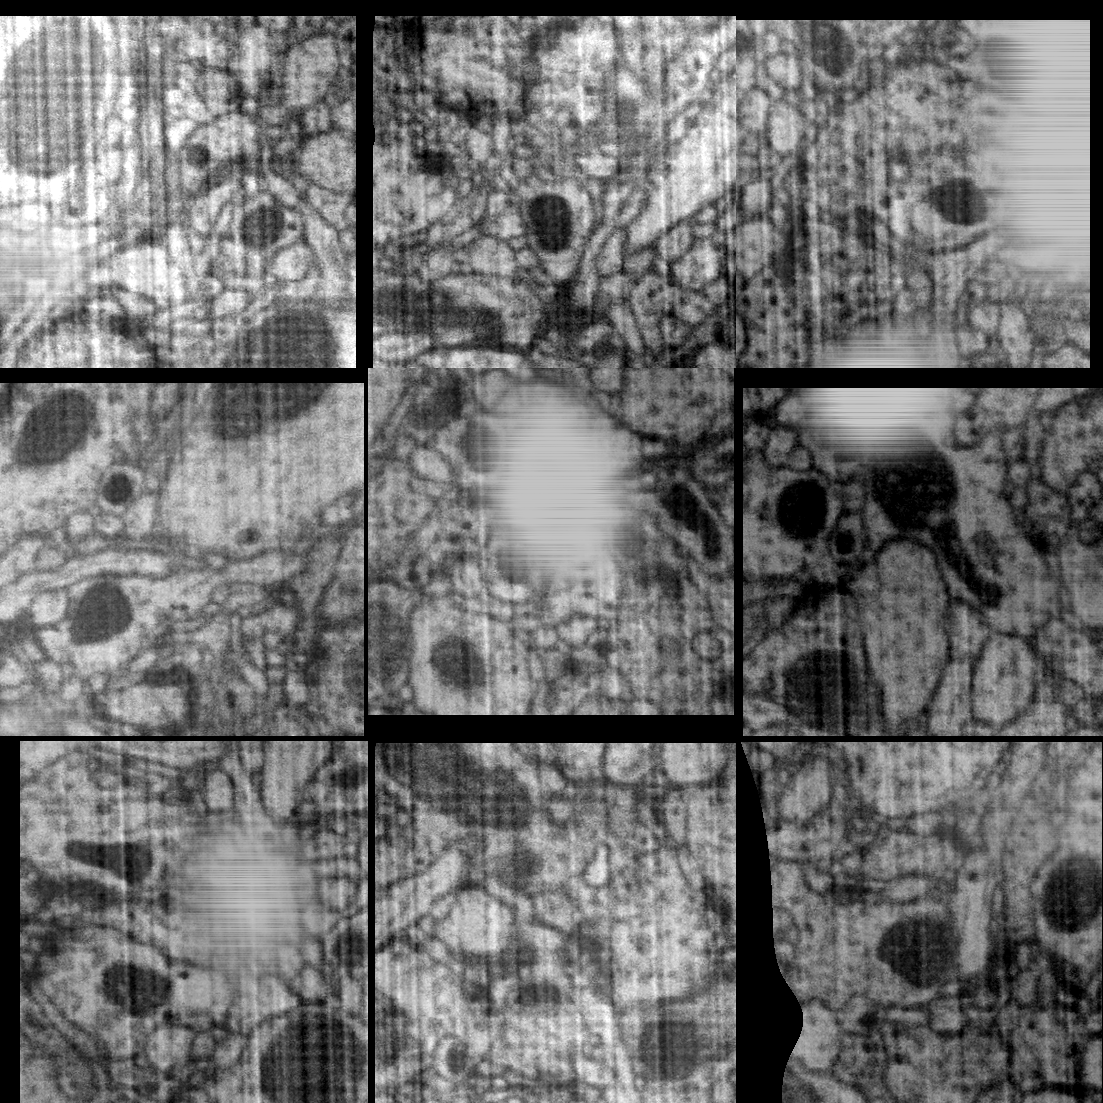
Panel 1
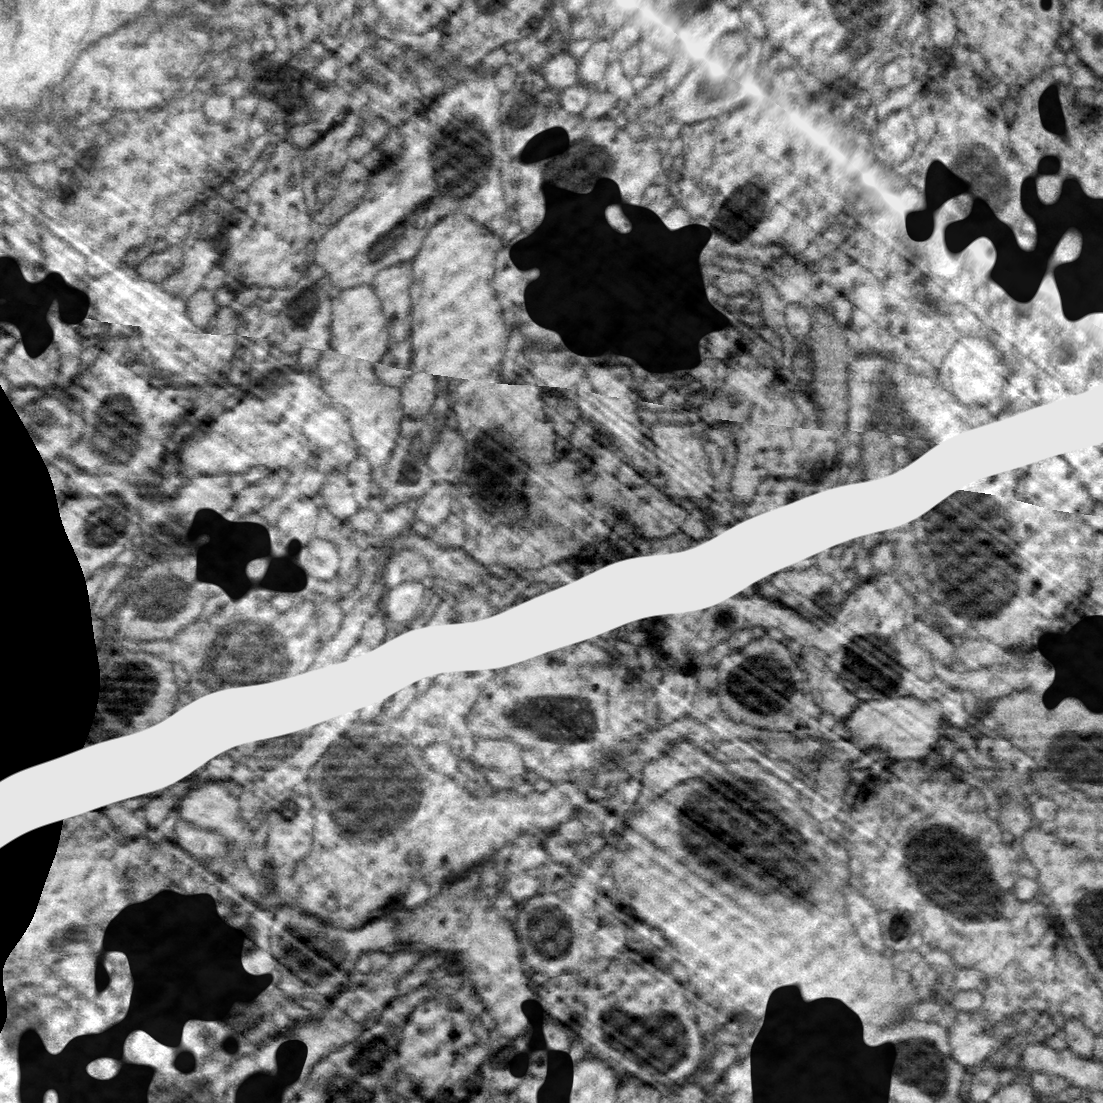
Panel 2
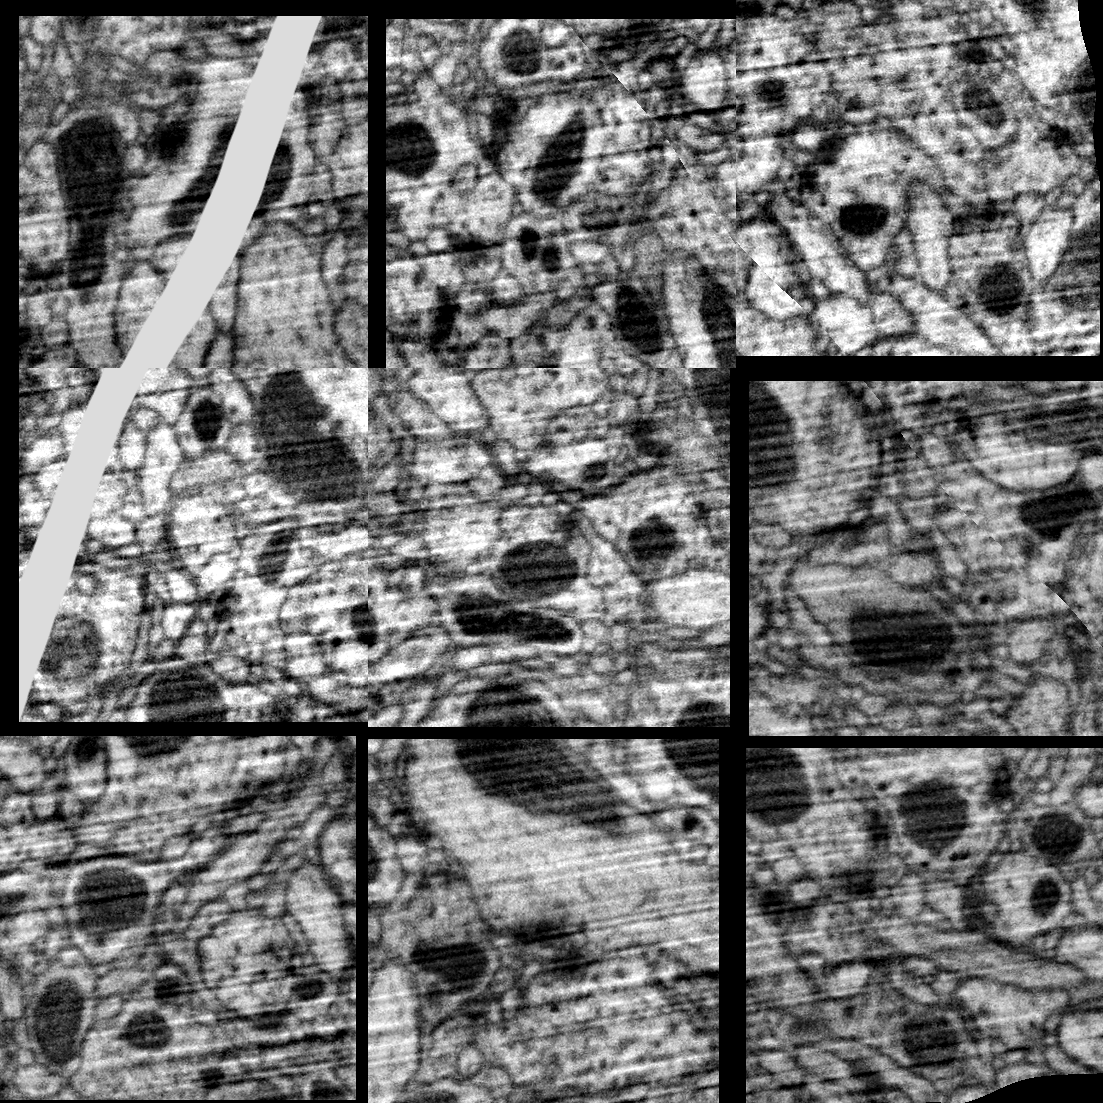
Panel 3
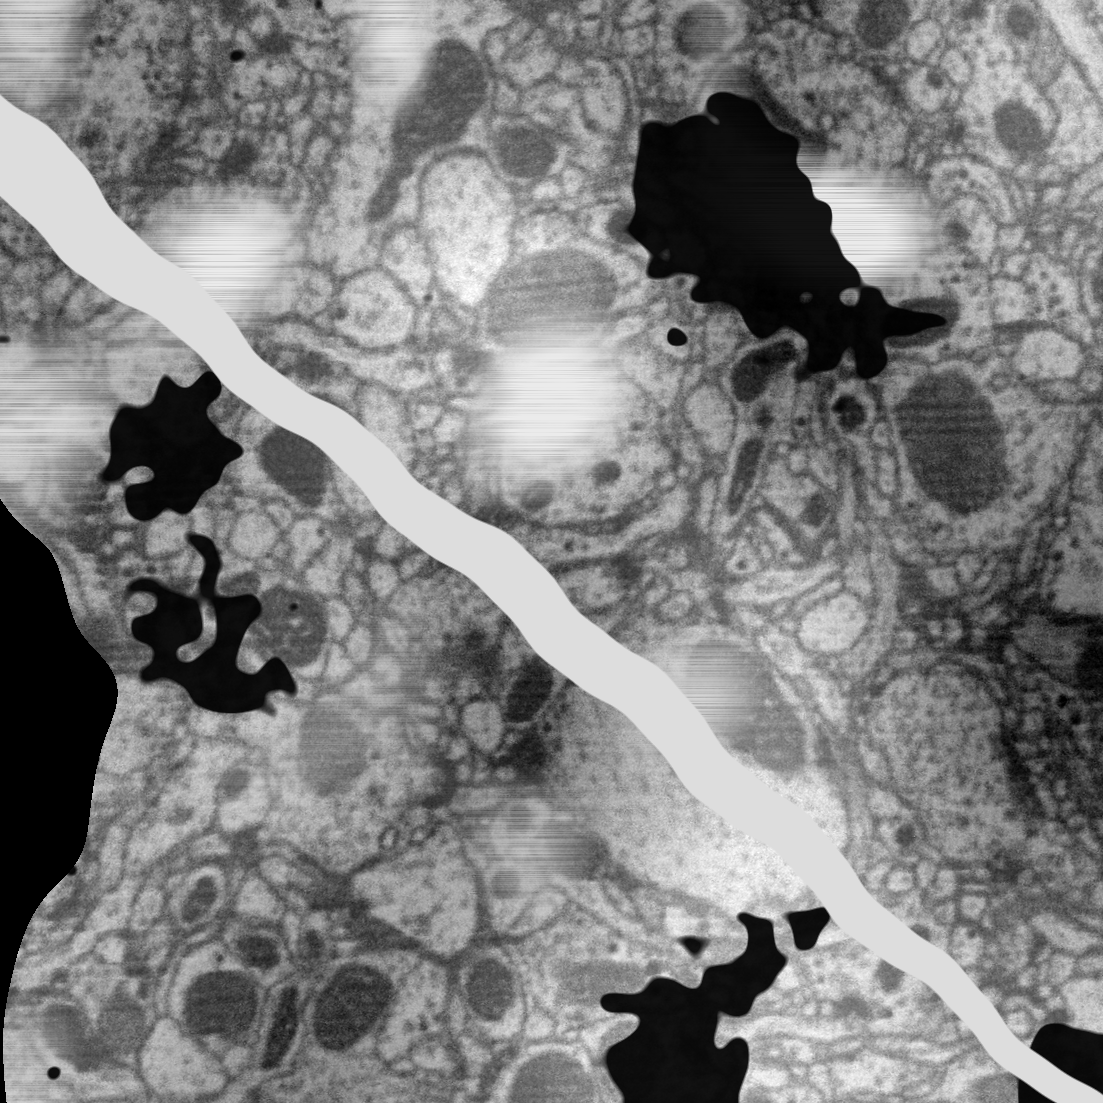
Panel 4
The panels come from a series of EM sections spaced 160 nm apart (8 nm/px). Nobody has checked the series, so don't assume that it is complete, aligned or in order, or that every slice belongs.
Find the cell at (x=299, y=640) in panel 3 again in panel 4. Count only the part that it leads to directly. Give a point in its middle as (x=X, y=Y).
(x=483, y=720)

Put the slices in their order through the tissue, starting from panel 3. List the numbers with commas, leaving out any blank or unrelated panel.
3, 2, 1, 4

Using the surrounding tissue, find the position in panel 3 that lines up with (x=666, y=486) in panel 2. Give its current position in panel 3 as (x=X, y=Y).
(x=448, y=435)

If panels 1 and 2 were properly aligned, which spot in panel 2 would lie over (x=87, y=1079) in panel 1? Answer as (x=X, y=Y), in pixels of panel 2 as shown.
(x=592, y=803)

